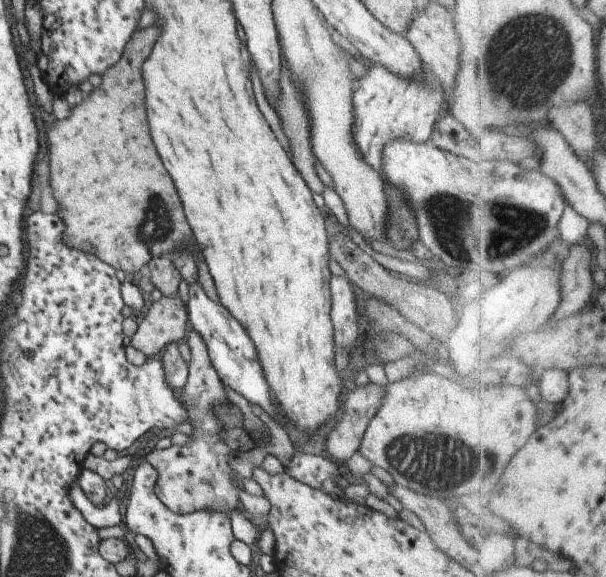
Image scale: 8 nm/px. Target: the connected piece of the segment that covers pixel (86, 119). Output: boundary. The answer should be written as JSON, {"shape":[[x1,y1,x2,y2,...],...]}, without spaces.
{"shape":[[150,25,146,29,140,29,132,35,132,39,127,41,124,46,123,54,119,60,109,67,101,76,102,84,95,88,89,94,88,99,80,102,77,106,71,108,69,117,63,120,56,120,48,131,48,153,50,153,50,187,52,187,52,195,56,199,55,214,61,219,65,225,62,241,77,250,84,250,85,252,92,252,93,256,105,261,109,266,115,270,121,269,123,272,143,272,149,259,154,259,156,256,170,255,173,248,177,247,182,240,190,237,188,231,188,223,184,223,184,211,180,211,180,199,176,197,176,187,172,187,172,181,168,177,168,173,164,171,156,149,152,147,152,139,148,135,148,123,146,123,146,111,144,111,144,87,142,87,142,79,140,79,140,67,146,59,146,55,150,55,152,45,156,43,160,35,160,25]]}

